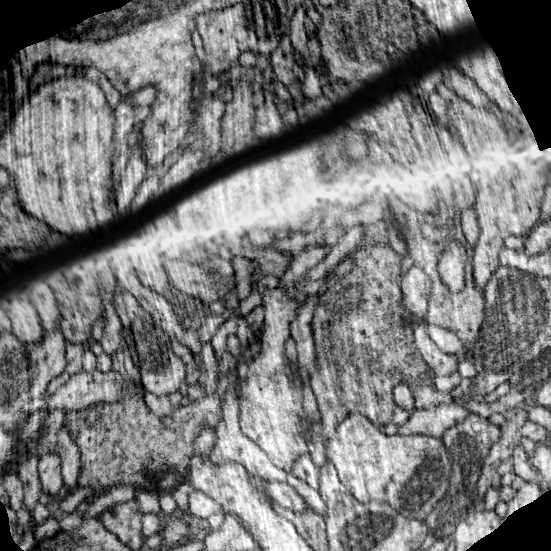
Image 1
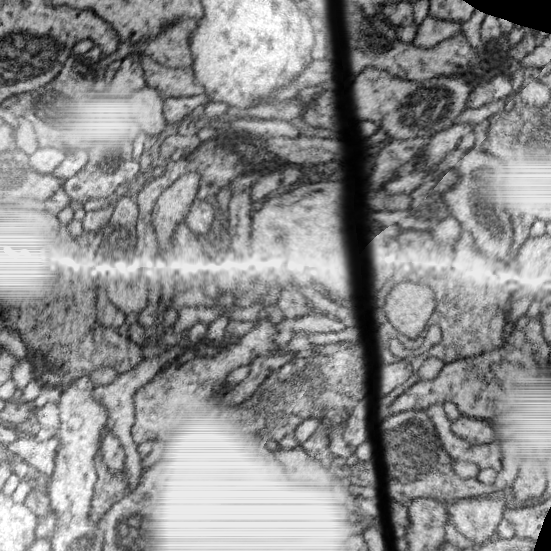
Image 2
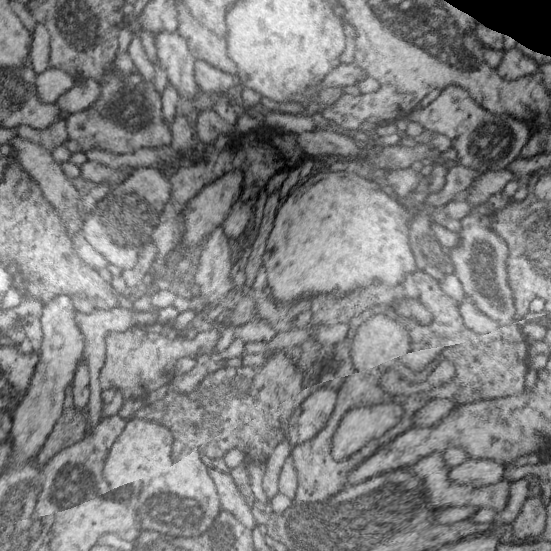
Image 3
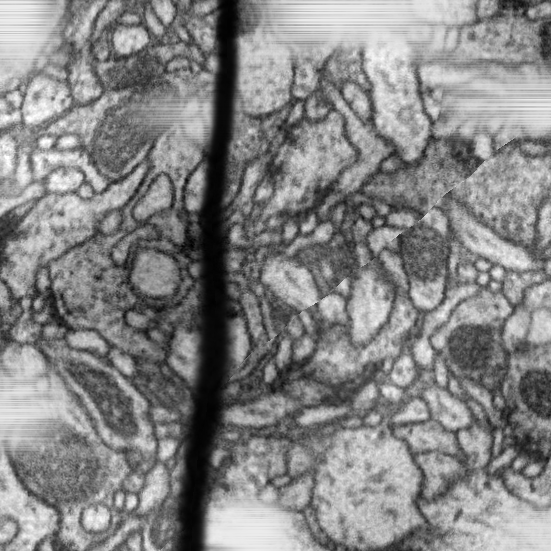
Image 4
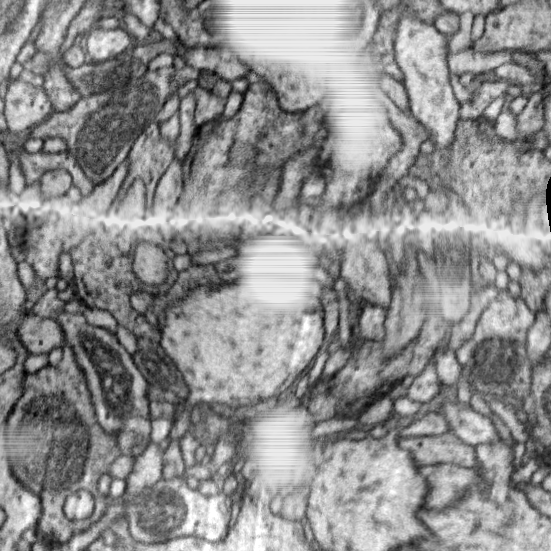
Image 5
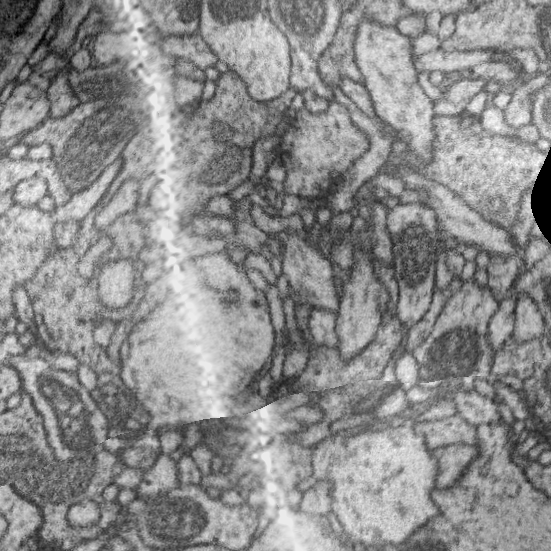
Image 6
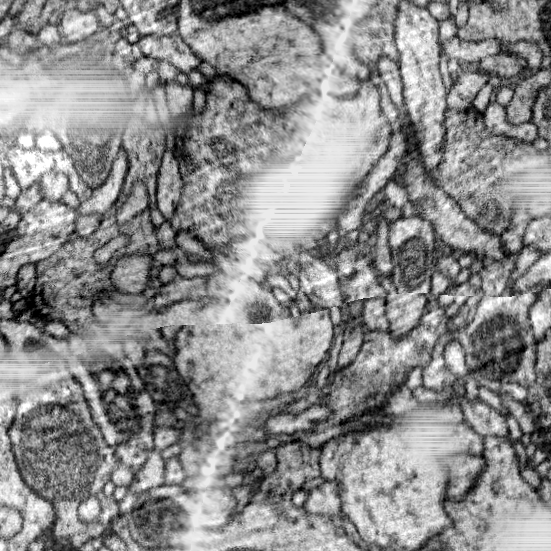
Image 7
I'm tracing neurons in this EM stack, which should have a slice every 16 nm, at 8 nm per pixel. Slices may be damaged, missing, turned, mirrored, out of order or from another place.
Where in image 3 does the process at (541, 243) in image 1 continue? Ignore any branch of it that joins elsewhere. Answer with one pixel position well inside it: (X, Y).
(481, 472)

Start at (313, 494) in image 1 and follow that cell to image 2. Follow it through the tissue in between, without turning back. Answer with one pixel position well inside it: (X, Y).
(117, 396)

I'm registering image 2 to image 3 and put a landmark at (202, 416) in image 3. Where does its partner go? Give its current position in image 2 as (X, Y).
(265, 421)

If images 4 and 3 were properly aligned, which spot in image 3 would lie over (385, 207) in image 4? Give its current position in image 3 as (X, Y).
(103, 275)

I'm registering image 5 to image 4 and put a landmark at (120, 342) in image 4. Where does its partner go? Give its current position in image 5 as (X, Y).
(127, 323)

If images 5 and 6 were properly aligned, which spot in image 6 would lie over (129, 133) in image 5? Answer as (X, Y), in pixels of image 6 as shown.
(122, 135)

